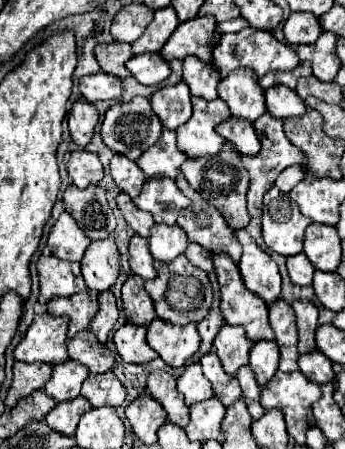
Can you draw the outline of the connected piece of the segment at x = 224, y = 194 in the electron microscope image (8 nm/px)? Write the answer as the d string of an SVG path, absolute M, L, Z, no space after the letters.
M225 143L221 147L221 151L213 157L187 159L181 165L181 173L185 175L189 185L199 195L203 195L203 199L207 199L211 205L215 205L219 209L219 213L225 217L225 221L231 229L243 229L249 225L251 217L249 217L247 207L245 207L245 193L249 187L249 175L241 163L241 153L231 143Z

